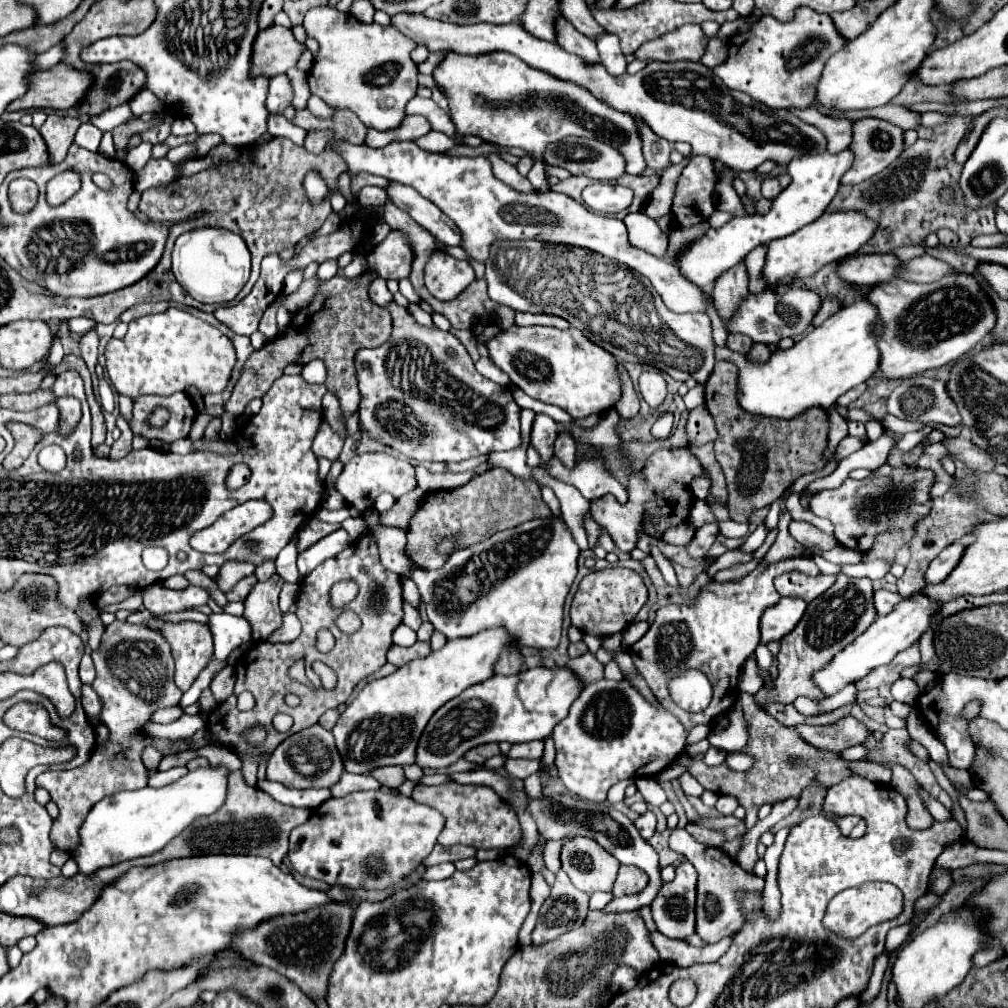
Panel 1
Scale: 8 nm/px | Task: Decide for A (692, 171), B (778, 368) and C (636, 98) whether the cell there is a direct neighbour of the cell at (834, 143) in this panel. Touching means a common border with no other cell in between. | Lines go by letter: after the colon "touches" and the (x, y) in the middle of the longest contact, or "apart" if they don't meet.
A: apart
B: apart
C: touches (813, 125)

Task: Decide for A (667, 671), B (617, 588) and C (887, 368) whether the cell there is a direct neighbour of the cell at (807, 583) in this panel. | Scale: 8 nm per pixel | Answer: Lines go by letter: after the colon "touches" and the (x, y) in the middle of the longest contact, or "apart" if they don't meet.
A: touches (789, 572)
B: apart
C: apart

